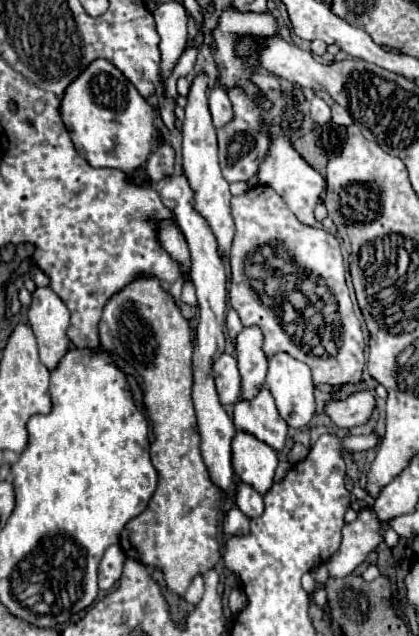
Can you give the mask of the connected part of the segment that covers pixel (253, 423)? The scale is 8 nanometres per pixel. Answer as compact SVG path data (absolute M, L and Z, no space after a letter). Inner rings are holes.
M264 386L252 400L242 398L234 404L234 424L238 430L250 432L274 450L282 450L286 444L288 424L278 414L276 402L270 390Z

